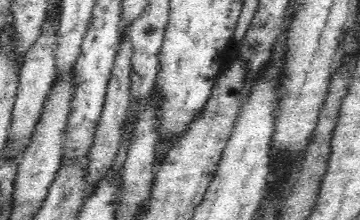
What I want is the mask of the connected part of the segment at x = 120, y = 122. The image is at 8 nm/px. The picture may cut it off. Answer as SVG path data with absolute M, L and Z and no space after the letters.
M130 26L124 30L121 34L121 41L119 42L119 50L114 58L112 64L112 74L110 74L110 80L108 82L108 88L106 88L106 96L104 96L104 108L102 108L102 114L100 114L100 120L98 126L96 126L96 135L92 148L87 156L87 165L85 170L86 192L83 195L85 198L90 198L94 194L94 190L98 188L100 180L104 180L104 176L110 172L110 166L116 158L116 152L118 152L118 146L120 146L121 135L123 134L123 126L127 118L128 107L130 104L130 73L131 56L132 56L132 43L130 40Z

